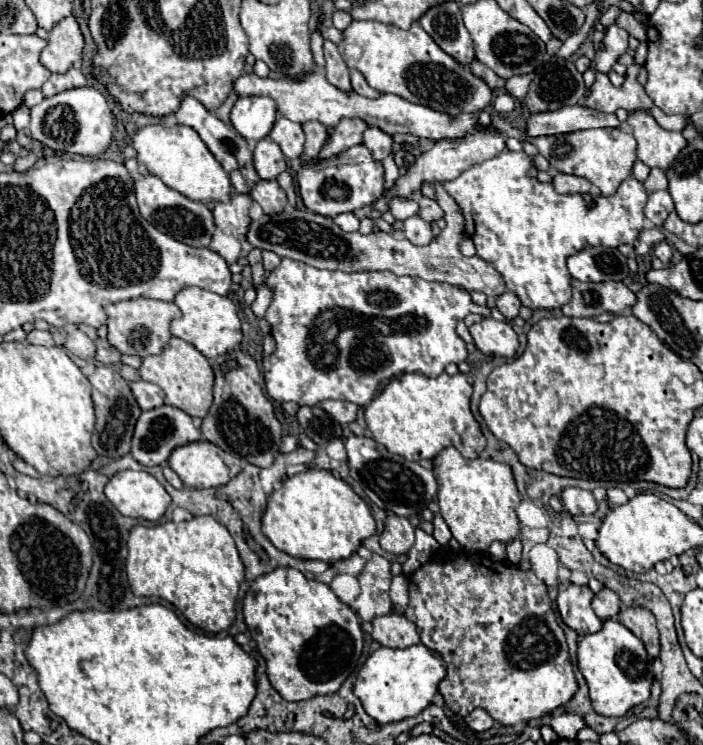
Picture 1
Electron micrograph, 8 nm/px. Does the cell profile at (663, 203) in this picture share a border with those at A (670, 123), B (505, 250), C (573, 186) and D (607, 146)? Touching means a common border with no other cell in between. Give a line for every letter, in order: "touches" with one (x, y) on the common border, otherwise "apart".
A: apart
B: touches (644, 206)
C: apart
D: apart

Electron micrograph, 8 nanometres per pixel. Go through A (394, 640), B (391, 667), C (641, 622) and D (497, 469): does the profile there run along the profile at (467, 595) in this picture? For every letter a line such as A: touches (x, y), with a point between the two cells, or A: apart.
A: touches (415, 626)
B: touches (441, 659)
C: apart
D: touches (474, 551)

